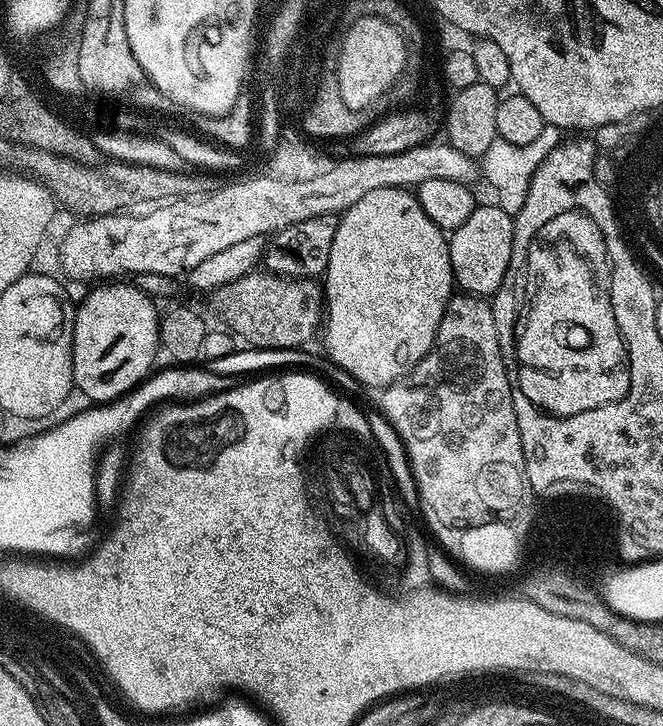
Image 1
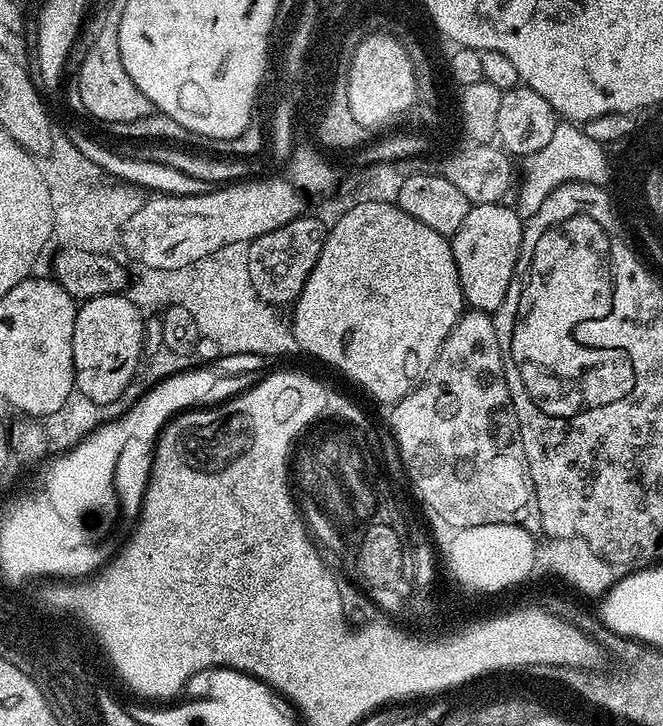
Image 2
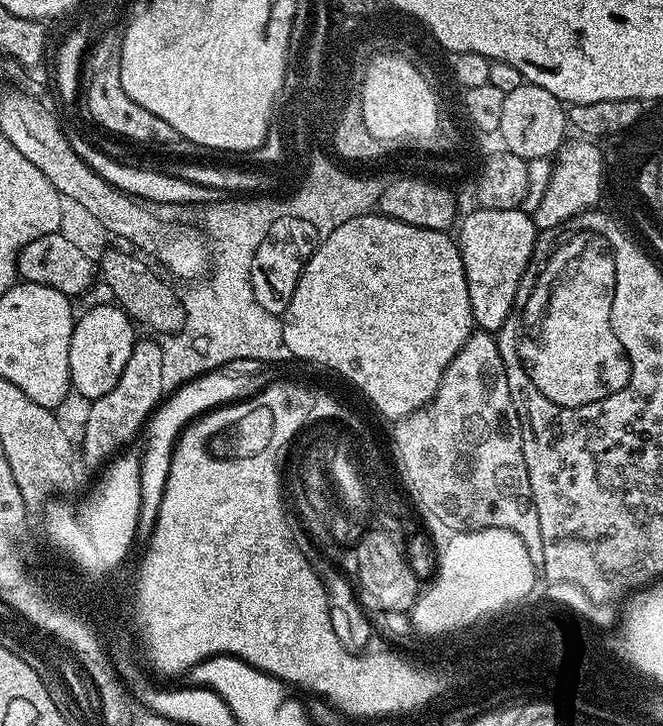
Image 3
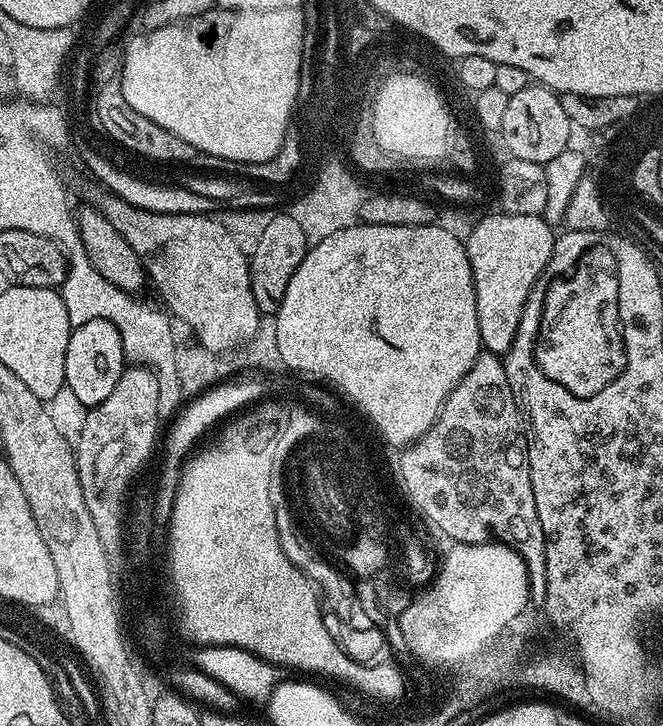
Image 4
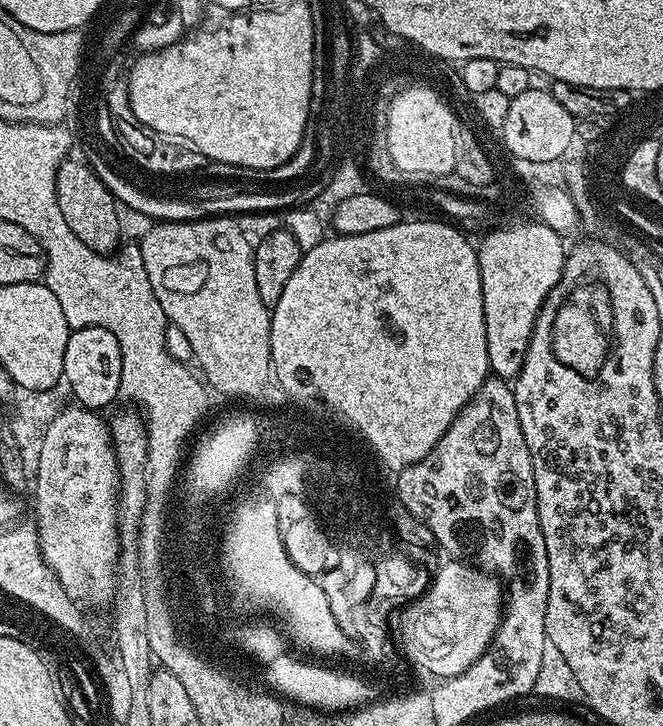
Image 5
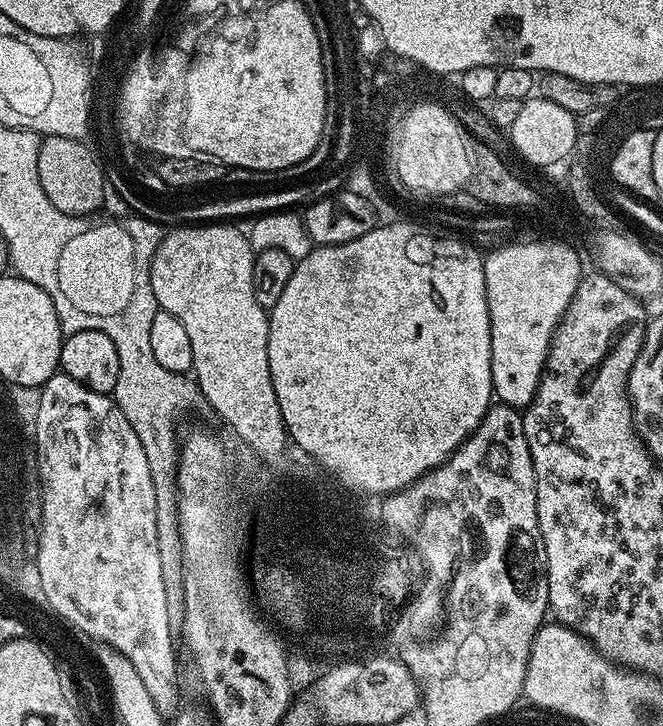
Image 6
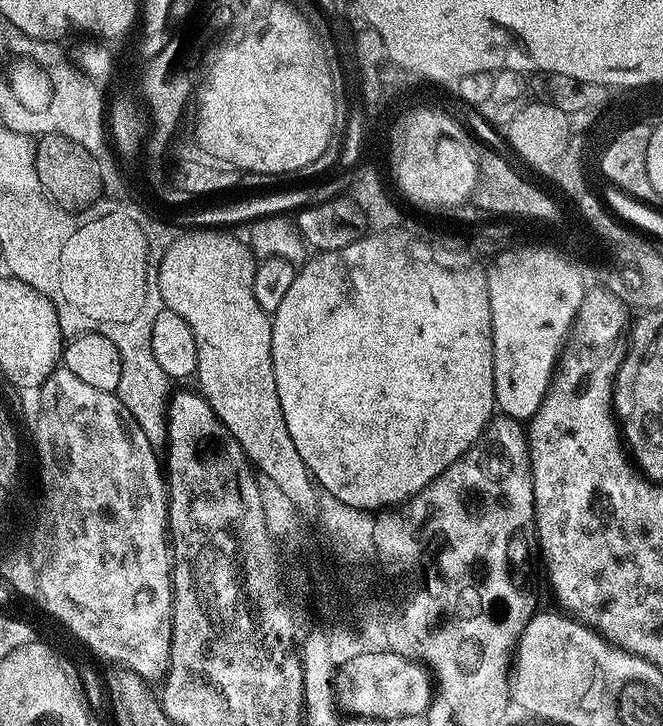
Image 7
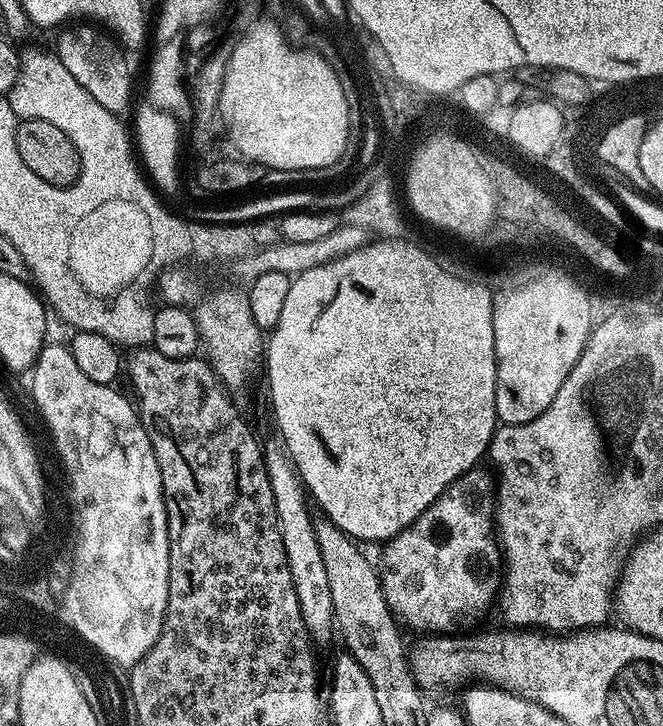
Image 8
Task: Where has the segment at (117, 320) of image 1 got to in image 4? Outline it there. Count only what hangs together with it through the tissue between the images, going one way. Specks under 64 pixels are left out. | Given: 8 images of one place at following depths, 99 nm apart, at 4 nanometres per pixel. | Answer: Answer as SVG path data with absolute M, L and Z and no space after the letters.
M95 320L72 329L70 342L66 346L64 382L67 391L73 392L86 410L98 406L109 398L114 386L118 385L125 367L122 338L120 331L113 324L105 320Z

